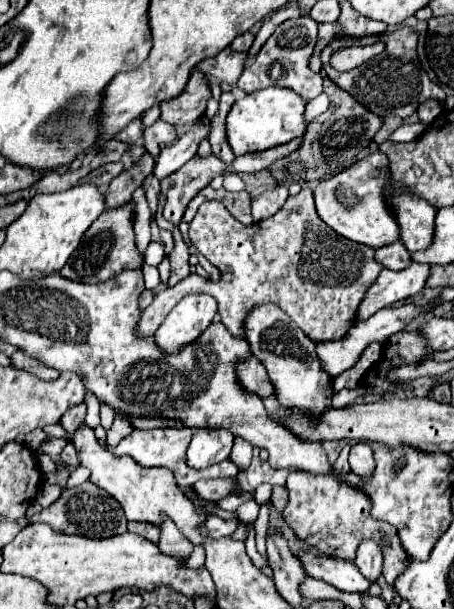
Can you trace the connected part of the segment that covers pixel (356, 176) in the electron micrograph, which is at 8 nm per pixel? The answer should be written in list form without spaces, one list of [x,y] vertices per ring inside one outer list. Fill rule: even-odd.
[[[381,152],[365,156],[343,172],[321,180],[313,192],[313,196],[317,198],[315,208],[319,218],[339,236],[357,244],[371,246],[375,250],[395,242],[399,238],[399,226],[393,218],[393,212],[389,210],[389,204],[383,198],[383,188],[387,186],[387,180],[387,156]]]

